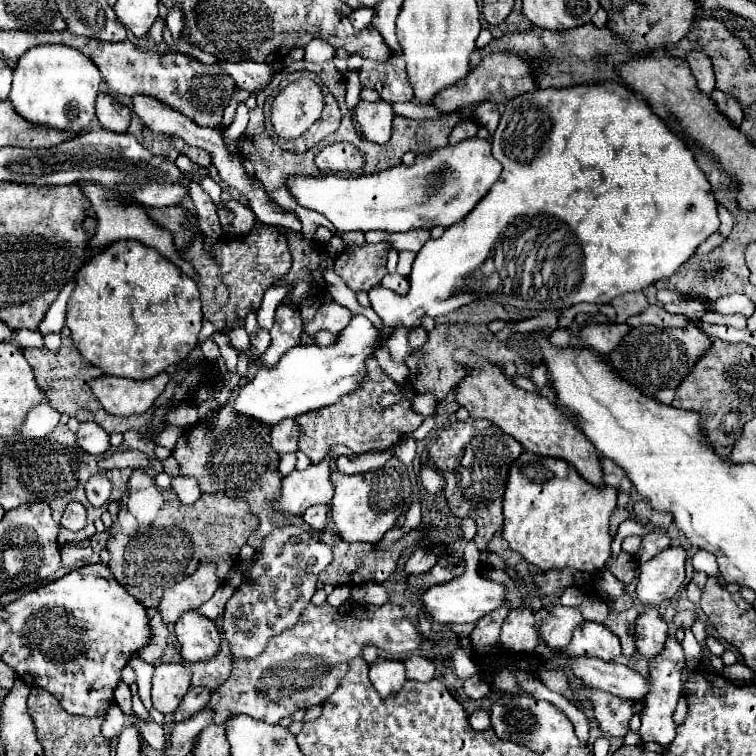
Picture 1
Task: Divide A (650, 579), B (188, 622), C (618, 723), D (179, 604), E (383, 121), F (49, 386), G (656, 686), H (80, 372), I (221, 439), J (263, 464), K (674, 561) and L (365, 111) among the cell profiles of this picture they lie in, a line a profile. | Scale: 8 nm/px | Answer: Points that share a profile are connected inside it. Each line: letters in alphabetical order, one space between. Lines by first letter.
A K
B
C
D
E L
F H
G
I J

